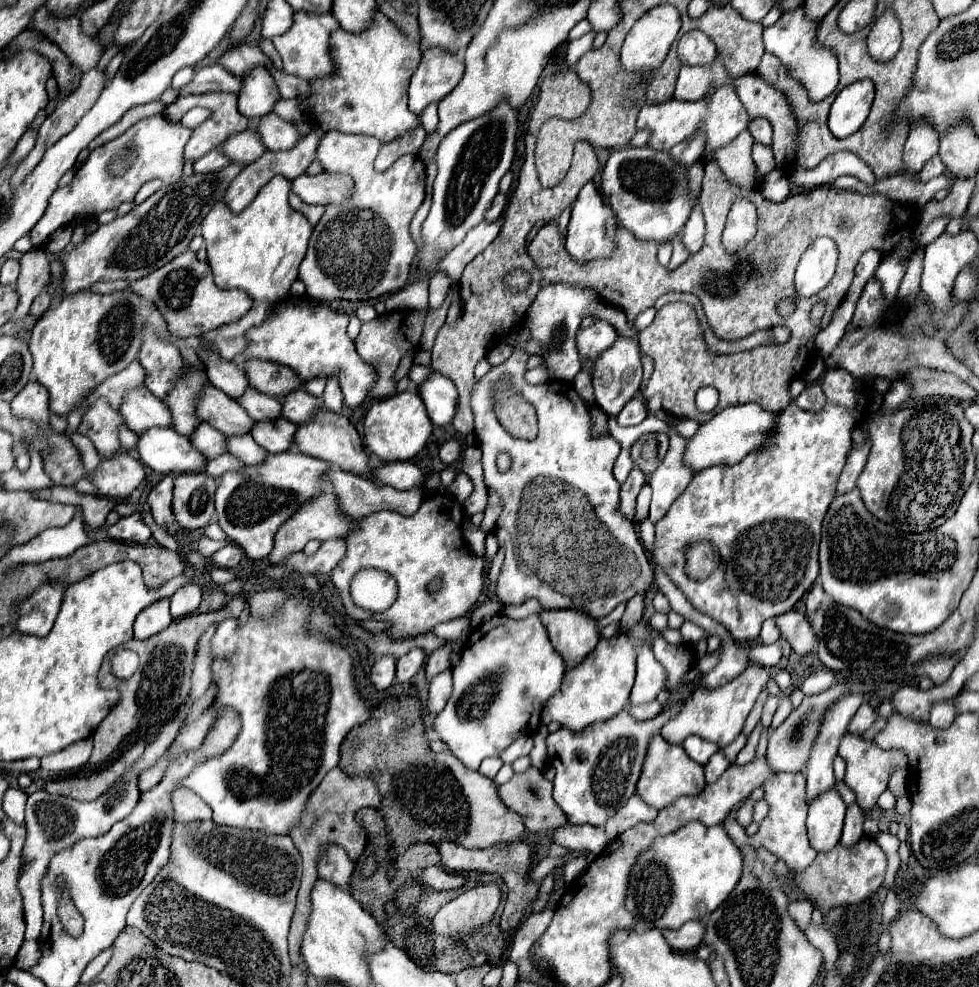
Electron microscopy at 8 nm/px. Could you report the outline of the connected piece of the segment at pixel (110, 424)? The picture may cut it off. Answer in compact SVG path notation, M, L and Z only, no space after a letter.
M105 400L95 402L91 408L85 410L85 416L79 424L79 432L95 444L99 456L109 458L119 450L117 440L117 426L123 422L117 410L111 410Z

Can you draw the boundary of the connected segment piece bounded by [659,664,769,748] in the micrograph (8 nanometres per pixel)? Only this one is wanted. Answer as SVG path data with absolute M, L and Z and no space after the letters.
M749 664L749 668L745 672L741 672L737 678L733 678L731 682L727 682L715 690L697 686L691 690L687 700L683 700L681 710L661 728L659 734L671 744L683 744L683 740L687 736L697 734L699 738L723 748L739 736L743 722L749 716L751 708L755 706L767 680L769 680L769 672L761 664Z

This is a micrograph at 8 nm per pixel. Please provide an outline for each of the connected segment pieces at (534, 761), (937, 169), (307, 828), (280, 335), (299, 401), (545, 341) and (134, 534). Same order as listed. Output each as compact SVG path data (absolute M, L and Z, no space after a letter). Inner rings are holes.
M539 726L539 730L533 734L533 740L535 740L535 748L531 750L531 754L529 754L529 758L531 758L531 766L535 766L535 768L539 768L539 770L543 770L543 766L546 765L547 762L547 746L546 746L546 738L547 738L547 726Z
M934 156L927 162L927 164L925 164L925 168L919 172L919 180L929 182L929 180L933 180L933 178L937 178L937 176L945 174L945 172L946 167L940 157Z
M333 768L323 778L323 782L315 788L315 792L311 792L311 798L307 798L307 806L303 810L303 822L299 822L299 826L295 826L295 830L291 830L291 834L289 834L295 848L303 856L303 878L301 878L301 886L299 886L299 894L297 894L297 908L295 908L295 914L291 920L291 932L289 932L289 954L291 954L291 962L295 962L295 964L303 962L299 958L299 942L305 932L305 920L307 920L309 906L311 906L309 892L313 888L313 882L317 880L315 864L317 864L319 852L325 844L339 844L349 852L351 860L357 860L361 856L361 852L365 850L365 830L355 820L355 812L365 806L373 806L373 808L379 806L379 792L377 792L373 780L367 776L349 778L339 768Z
M295 302L283 304L271 318L267 318L267 322L247 332L249 346L241 356L235 358L235 364L241 366L245 358L271 360L293 368L305 382L313 378L331 378L331 374L335 374L339 378L345 404L355 408L367 398L367 390L375 382L377 374L355 352L355 346L345 332L347 324L349 316L345 312L335 312L325 306L309 308L305 302L301 306Z
M299 386L299 390L293 390L291 394L283 396L281 418L287 418L293 424L301 424L307 418L311 418L311 414L315 414L315 410L319 410L319 408L323 408L321 400L313 398Z
M555 284L555 286L541 288L535 302L529 306L529 310L525 314L525 326L531 330L531 340L539 342L539 346L541 346L539 356L543 356L543 366L547 368L551 378L569 382L581 370L579 352L575 348L575 334L585 316L595 316L595 318L607 320L609 324L613 324L617 328L619 336L627 336L627 338L637 336L637 332L627 326L625 314L617 312L617 308L613 308L611 304L601 302L593 290L567 286L567 284ZM563 326L565 326L565 332L563 332Z
M133 512L129 516L119 518L117 524L105 526L105 534L111 540L123 540L123 542L135 542L135 544L145 544L151 538L151 530L143 522L141 512Z

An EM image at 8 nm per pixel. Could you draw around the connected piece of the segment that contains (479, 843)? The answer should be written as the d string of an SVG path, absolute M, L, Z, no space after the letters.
M439 752L439 754L435 754L435 760L441 762L441 764L445 764L445 766L453 772L455 780L459 782L459 786L461 786L461 790L463 790L463 796L467 798L469 810L471 810L467 834L459 836L459 838L455 840L455 844L461 844L461 846L465 846L465 848L489 848L489 846L493 846L493 844L509 844L509 842L515 842L515 840L523 834L525 826L523 826L521 816L515 814L515 812L509 812L509 810L503 806L503 802L501 802L499 796L497 796L497 786L493 784L493 780L481 776L481 774L475 772L475 770L465 768L451 752Z

